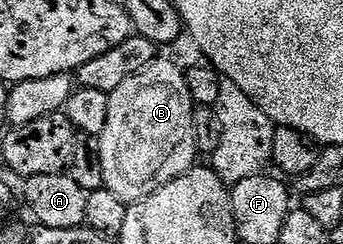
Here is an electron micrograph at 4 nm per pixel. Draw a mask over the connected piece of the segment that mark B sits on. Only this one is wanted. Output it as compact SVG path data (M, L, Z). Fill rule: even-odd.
M159 59L144 71L124 79L120 87L110 94L108 103L108 123L104 123L100 143L100 167L104 167L104 188L112 195L120 195L127 203L143 201L160 187L172 183L180 175L195 168L200 154L196 147L196 135L192 131L192 119L196 108L192 95L188 91L185 72L177 69L170 61Z

